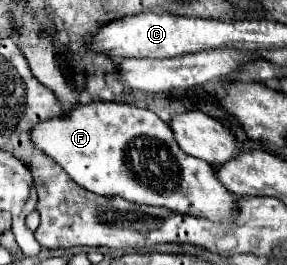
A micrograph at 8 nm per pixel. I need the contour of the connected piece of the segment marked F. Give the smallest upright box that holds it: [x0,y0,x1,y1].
[31,102,237,222]

